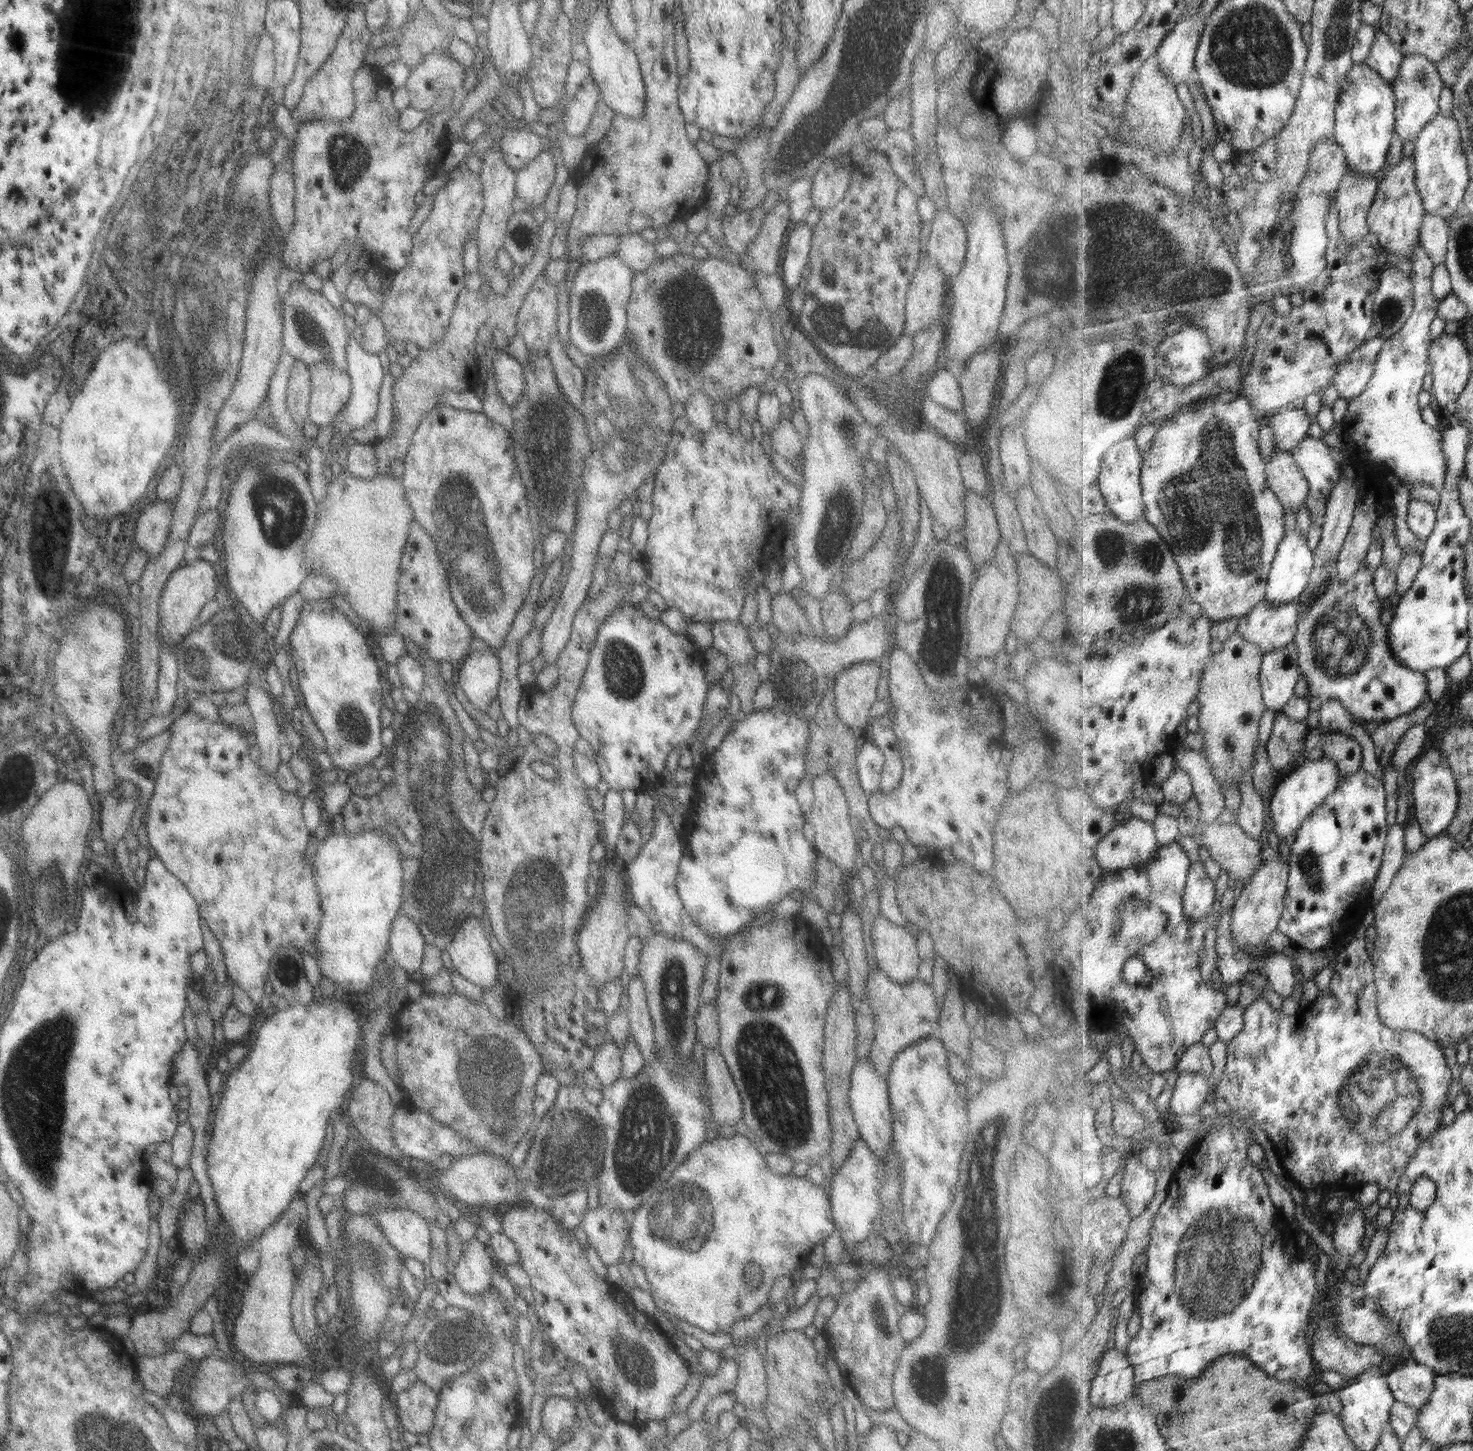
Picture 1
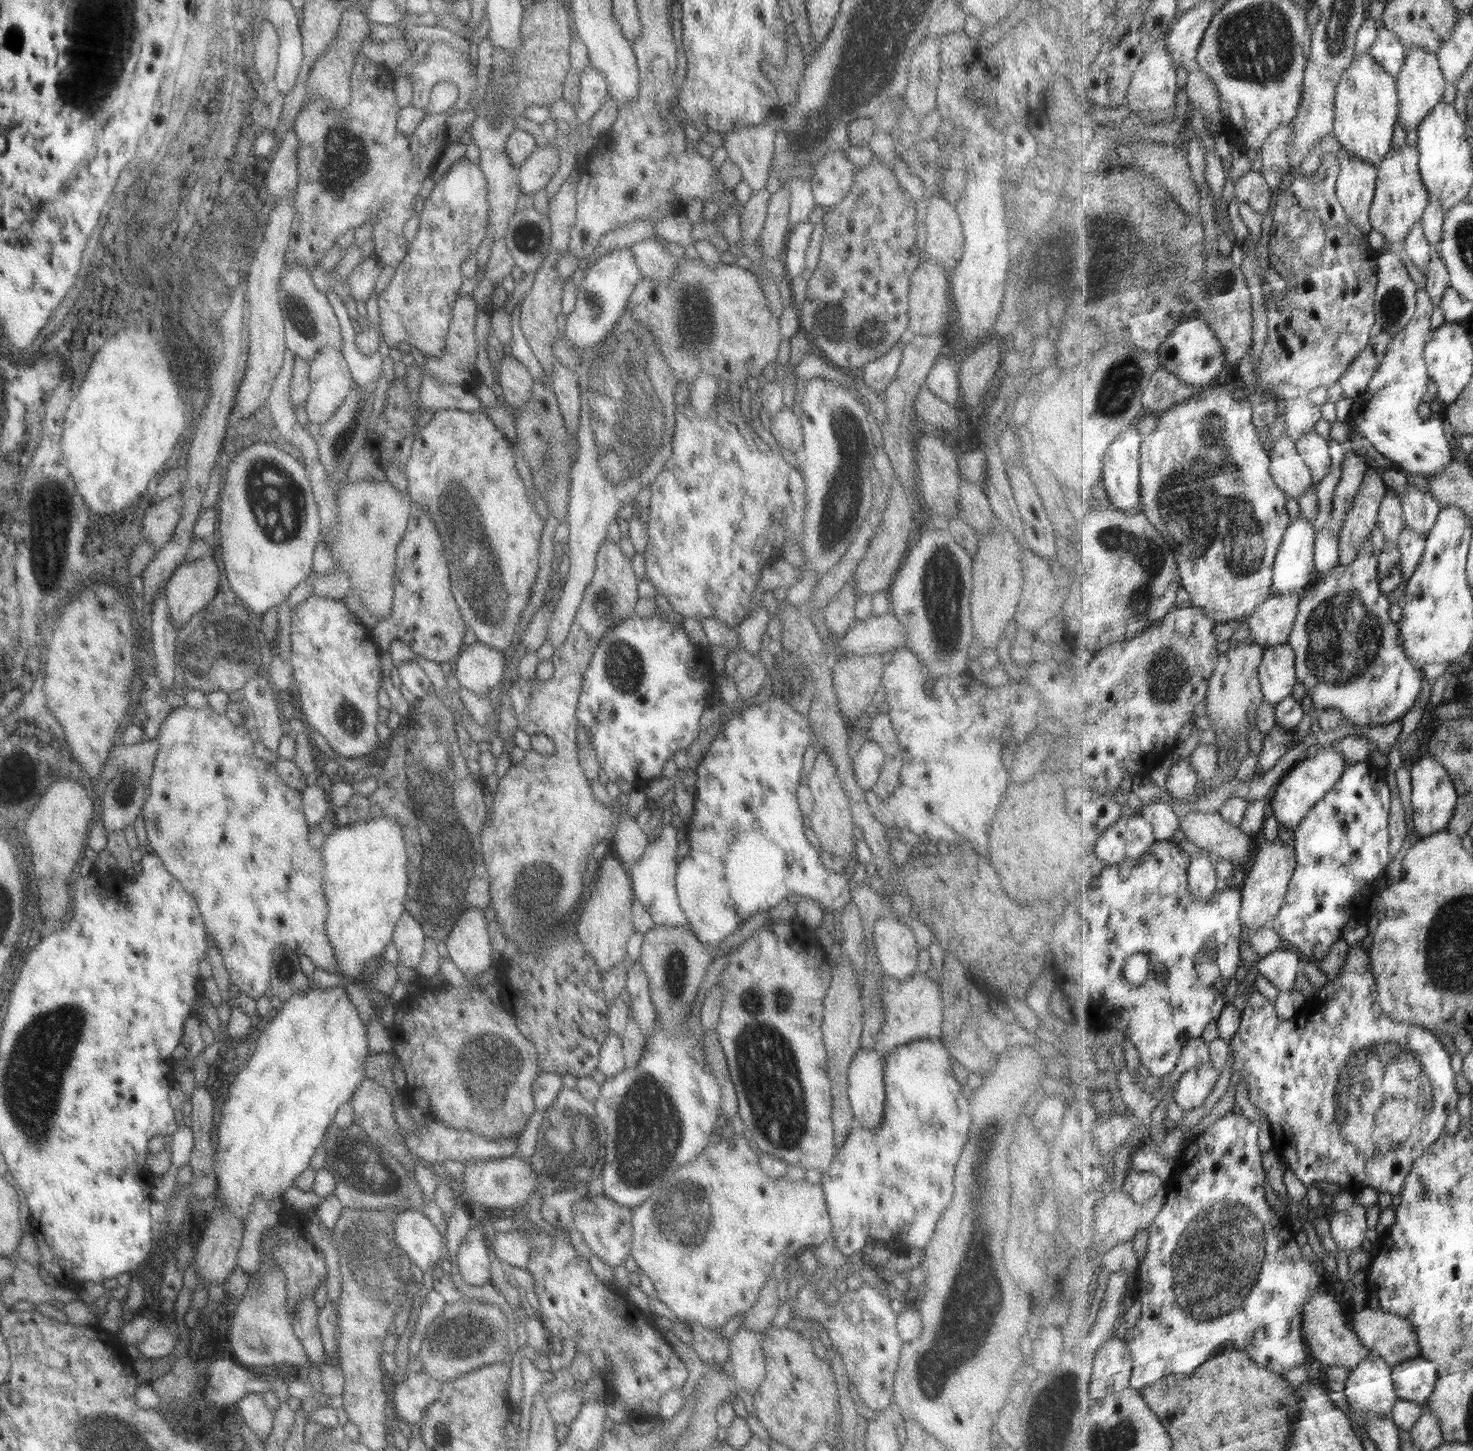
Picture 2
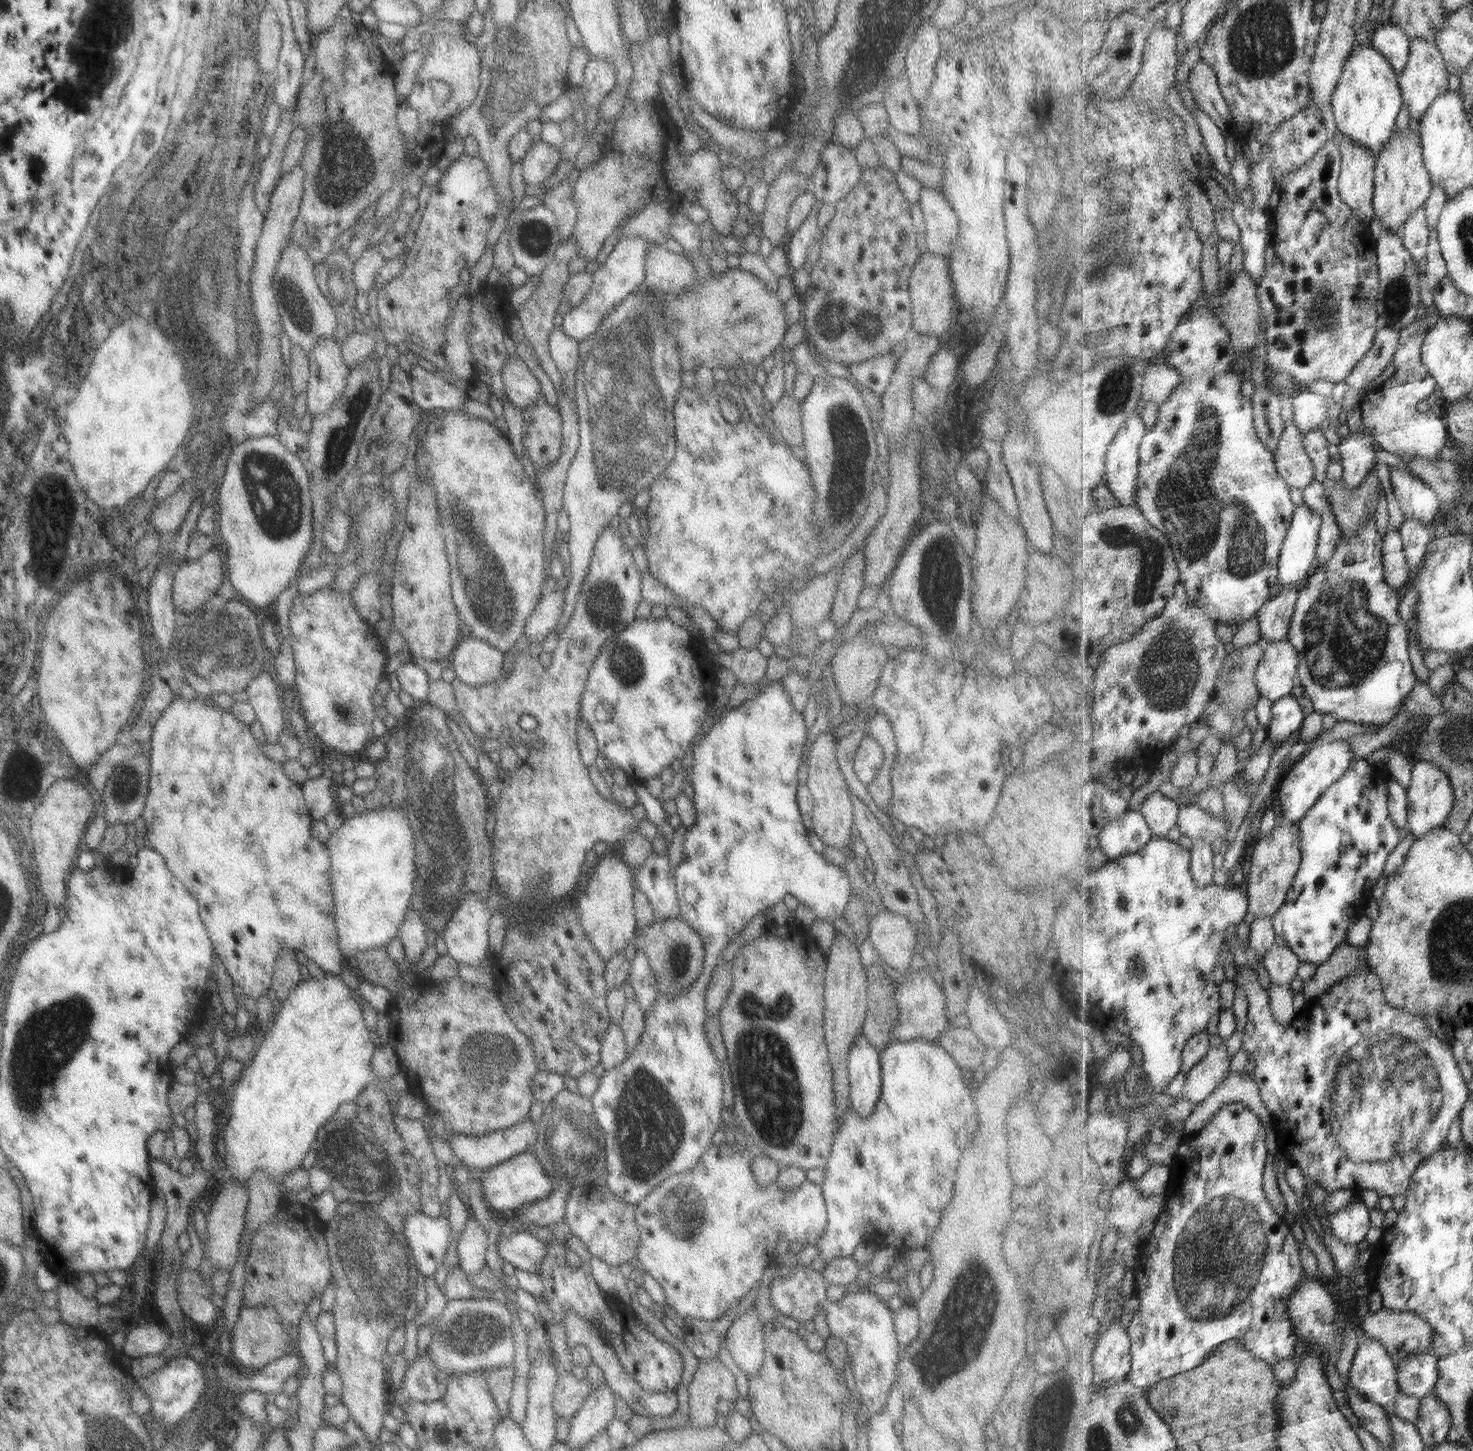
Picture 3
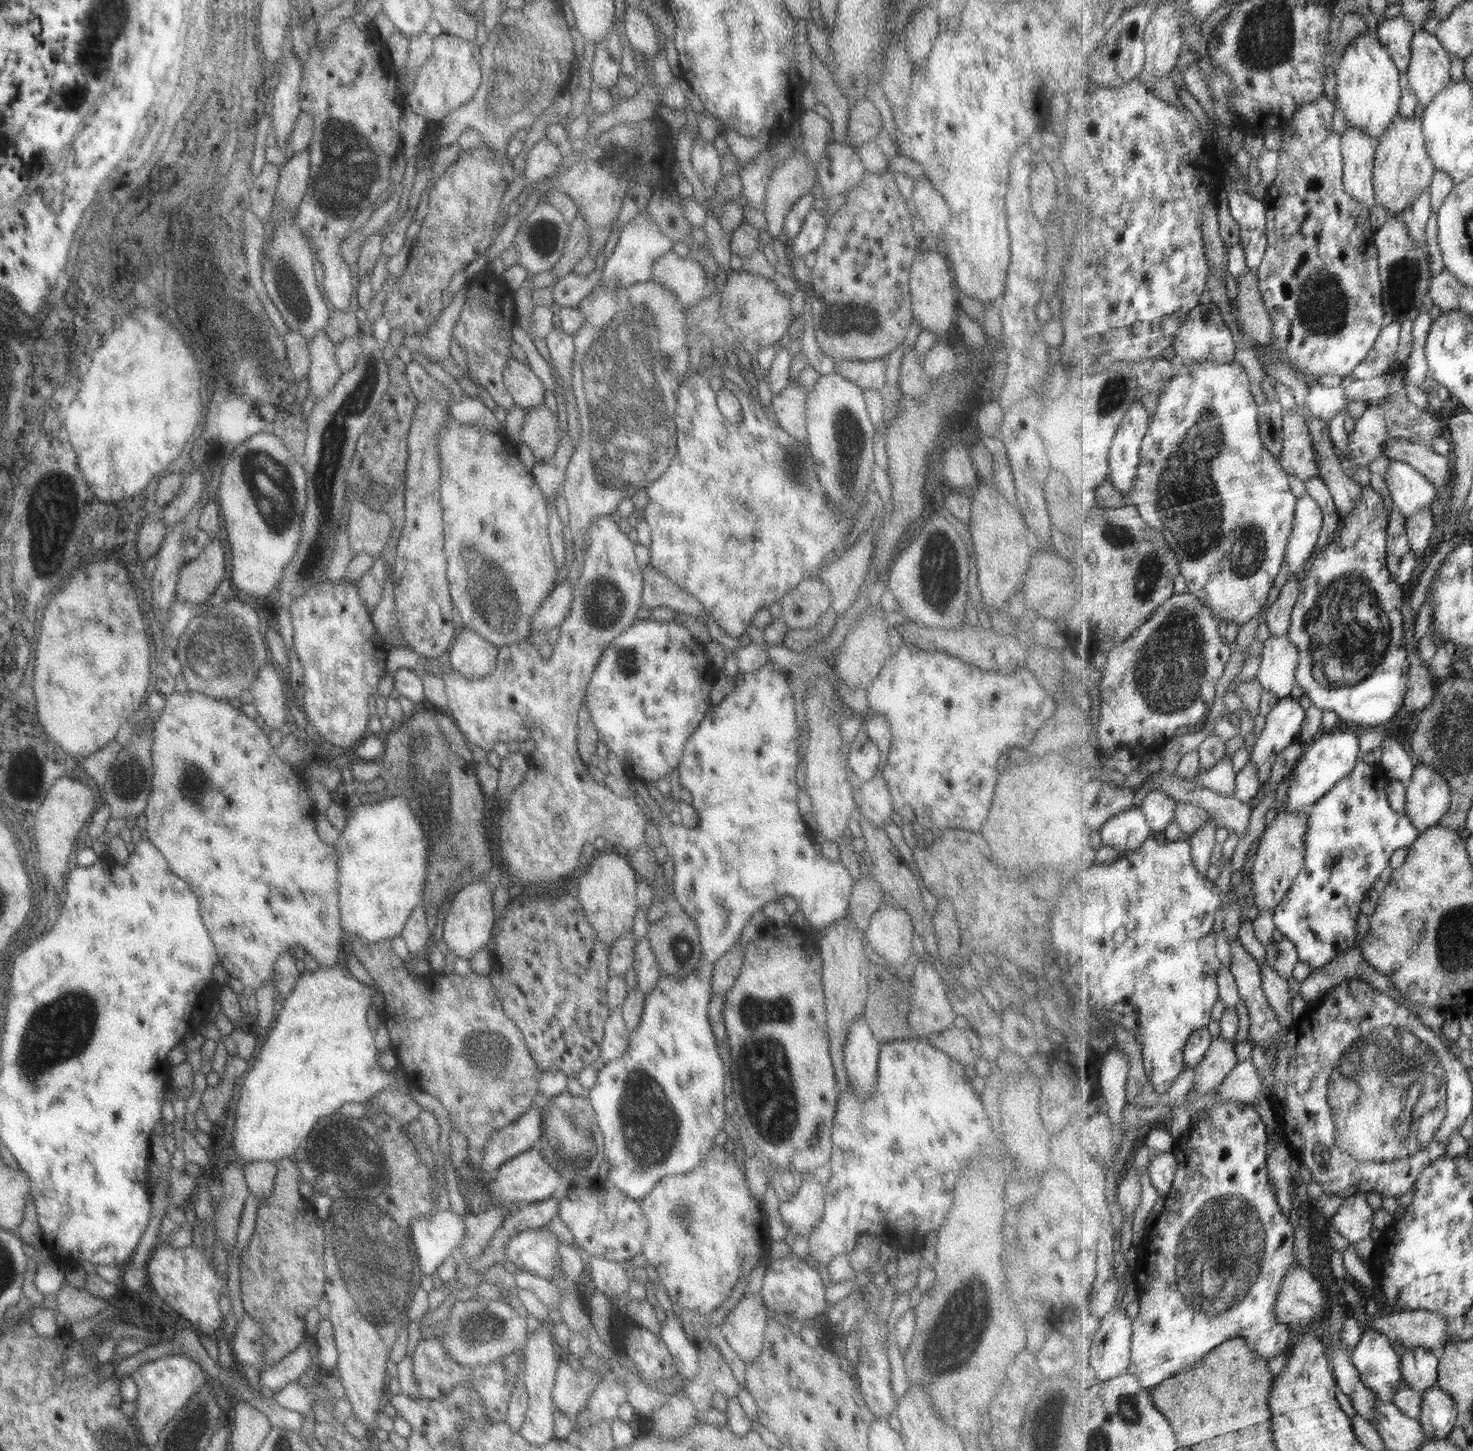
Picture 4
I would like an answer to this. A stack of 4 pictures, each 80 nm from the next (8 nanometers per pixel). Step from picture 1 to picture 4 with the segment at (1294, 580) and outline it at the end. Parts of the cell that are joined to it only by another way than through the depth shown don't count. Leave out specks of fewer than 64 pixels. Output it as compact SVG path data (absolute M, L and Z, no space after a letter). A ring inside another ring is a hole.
M1304 494L1298 499L1294 530L1286 550L1289 576L1295 575L1301 580L1307 572L1310 562L1317 554L1316 548L1323 525L1323 509L1310 494Z

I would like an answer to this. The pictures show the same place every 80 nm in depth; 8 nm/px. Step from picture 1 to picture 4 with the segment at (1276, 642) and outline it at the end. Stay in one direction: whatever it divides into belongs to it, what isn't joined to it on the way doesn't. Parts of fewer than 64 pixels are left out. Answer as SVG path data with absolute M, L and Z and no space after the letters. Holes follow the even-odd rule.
M1288 576L1277 600L1267 609L1266 623L1271 637L1283 637L1290 633L1292 615L1302 595L1302 580Z

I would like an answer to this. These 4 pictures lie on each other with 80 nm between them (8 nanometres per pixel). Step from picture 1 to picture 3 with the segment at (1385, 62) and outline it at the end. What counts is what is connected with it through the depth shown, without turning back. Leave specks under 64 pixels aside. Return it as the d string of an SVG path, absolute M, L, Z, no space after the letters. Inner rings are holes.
M1381 20L1377 23L1372 45L1386 56L1391 66L1400 73L1407 66L1411 41L1396 24L1389 20Z

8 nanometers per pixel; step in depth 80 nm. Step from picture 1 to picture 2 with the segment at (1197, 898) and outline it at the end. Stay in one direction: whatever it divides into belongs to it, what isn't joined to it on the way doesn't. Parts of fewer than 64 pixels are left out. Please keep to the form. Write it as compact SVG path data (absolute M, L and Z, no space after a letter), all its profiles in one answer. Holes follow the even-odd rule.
M1203 849L1193 854L1189 868L1190 893L1204 902L1209 902L1217 890L1217 872L1208 854L1209 851Z

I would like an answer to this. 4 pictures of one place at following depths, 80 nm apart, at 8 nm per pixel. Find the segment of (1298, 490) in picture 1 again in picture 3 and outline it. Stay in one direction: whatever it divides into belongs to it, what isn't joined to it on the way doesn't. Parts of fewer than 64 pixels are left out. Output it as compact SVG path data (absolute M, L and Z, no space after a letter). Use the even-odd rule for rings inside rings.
M1287 421L1277 450L1274 450L1277 472L1293 488L1306 489L1314 480L1315 465L1305 450L1304 434L1294 423Z

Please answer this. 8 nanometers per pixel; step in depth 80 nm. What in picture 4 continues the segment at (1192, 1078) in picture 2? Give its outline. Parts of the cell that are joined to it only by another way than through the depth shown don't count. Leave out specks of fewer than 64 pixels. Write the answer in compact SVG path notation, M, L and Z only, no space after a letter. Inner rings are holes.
M1222 1037L1214 1039L1205 1060L1195 1068L1193 1087L1198 1092L1196 1097L1219 1089L1238 1064L1234 1042Z

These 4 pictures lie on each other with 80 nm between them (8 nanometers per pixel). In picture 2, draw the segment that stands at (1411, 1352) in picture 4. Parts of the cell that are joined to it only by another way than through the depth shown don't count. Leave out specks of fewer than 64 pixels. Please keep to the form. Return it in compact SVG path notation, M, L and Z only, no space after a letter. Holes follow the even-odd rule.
M1422 1356L1394 1366L1393 1379L1398 1397L1427 1405L1436 1387L1438 1367L1438 1363Z

